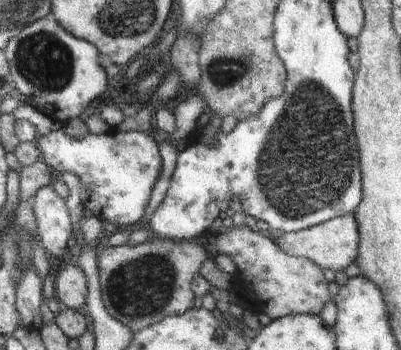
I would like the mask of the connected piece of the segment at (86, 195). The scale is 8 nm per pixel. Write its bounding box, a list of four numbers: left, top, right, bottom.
[36,129,162,229]

